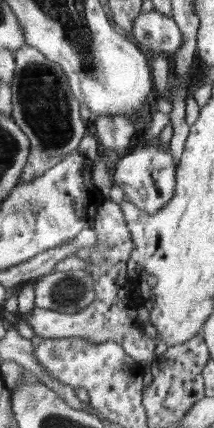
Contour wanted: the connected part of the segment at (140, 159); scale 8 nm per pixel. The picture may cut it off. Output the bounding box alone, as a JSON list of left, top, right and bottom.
[113,143,176,215]

